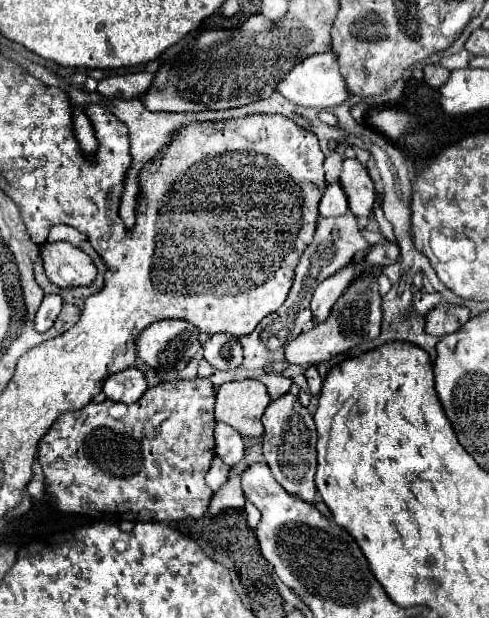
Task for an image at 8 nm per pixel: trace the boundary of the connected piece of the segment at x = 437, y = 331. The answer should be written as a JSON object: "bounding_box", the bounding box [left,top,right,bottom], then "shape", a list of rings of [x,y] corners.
{"bounding_box":[425,304,469,336],"shape":[[[437,304],[425,316],[425,332],[431,336],[445,336],[457,332],[469,320],[469,310],[455,304]]]}

